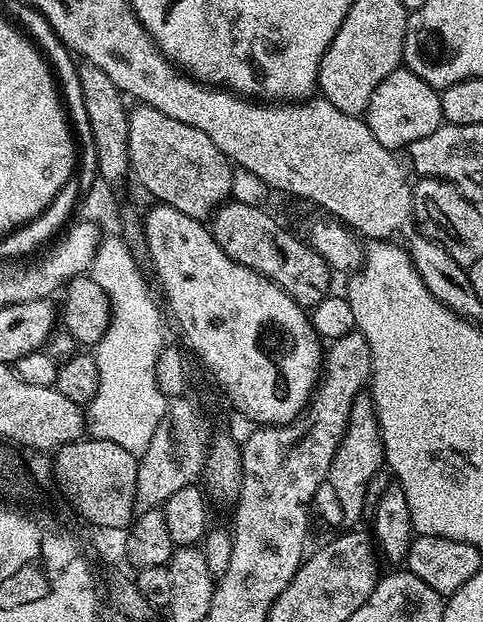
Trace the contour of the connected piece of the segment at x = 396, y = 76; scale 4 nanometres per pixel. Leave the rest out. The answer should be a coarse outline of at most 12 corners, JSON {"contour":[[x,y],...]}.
{"contour":[[408,69],[372,93],[364,122],[409,148],[443,125],[441,94]]}

